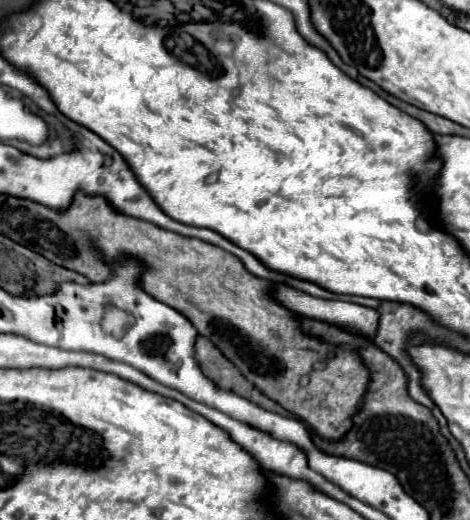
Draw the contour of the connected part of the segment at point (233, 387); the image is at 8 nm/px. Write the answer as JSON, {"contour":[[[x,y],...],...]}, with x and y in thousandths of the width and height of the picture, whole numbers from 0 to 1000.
{"contour":[[[419,642],[419,654],[415,654],[415,692],[428,708],[428,715],[453,735],[462,738],[470,750],[491,750],[500,758],[509,758],[513,765],[526,765],[534,769],[538,777],[564,785],[564,788],[577,788],[577,792],[589,792],[589,796],[602,796],[611,804],[632,804],[628,796],[602,788],[589,773],[581,773],[577,765],[568,765],[547,742],[538,742],[530,731],[521,731],[521,723],[513,723],[513,715],[496,704],[491,692],[483,692],[466,673],[462,665]]]}

